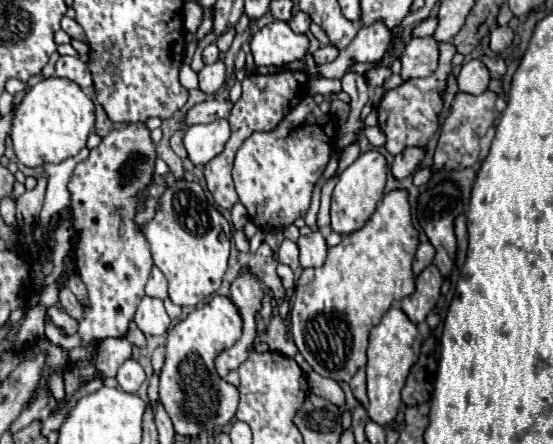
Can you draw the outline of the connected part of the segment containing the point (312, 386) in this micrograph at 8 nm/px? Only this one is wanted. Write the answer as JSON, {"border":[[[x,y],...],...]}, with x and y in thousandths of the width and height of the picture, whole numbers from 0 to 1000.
{"border":[[[542,793],[537,795],[532,809],[555,847],[561,883],[580,892],[580,896],[588,896],[588,901],[595,901],[595,905],[602,905],[606,914],[620,914],[620,910],[624,910],[624,883],[620,883],[620,874],[617,874],[606,856],[595,856],[595,851],[577,847],[577,842],[555,820]]]}

